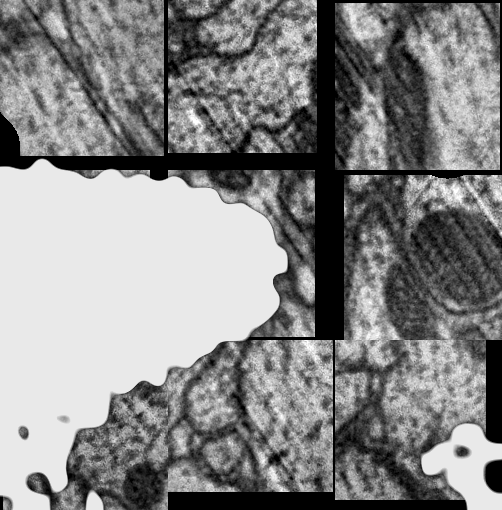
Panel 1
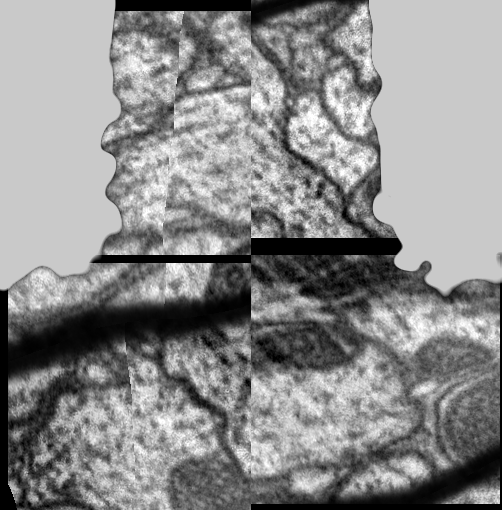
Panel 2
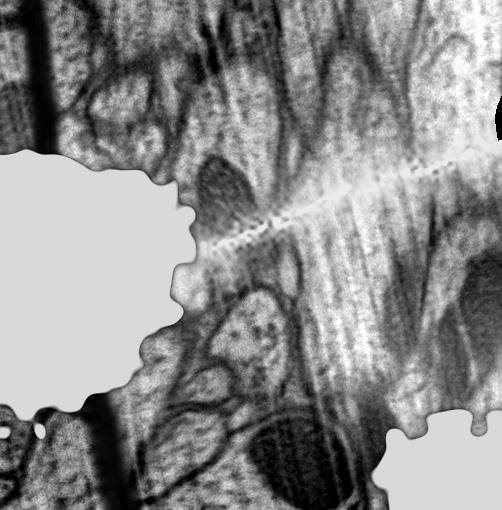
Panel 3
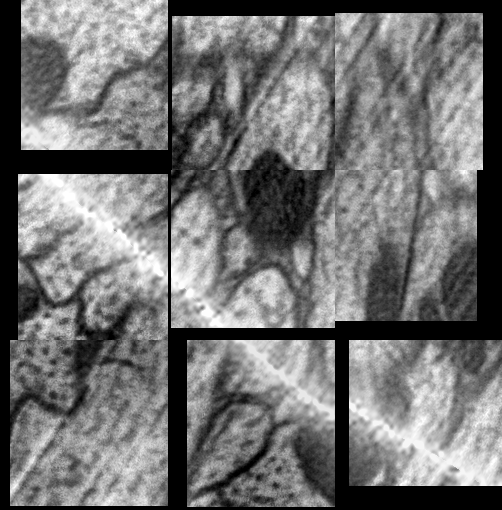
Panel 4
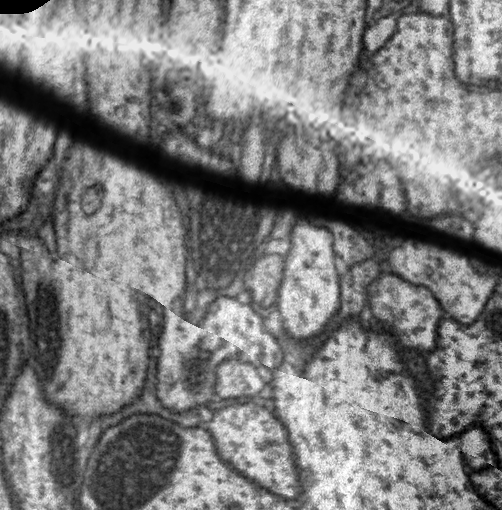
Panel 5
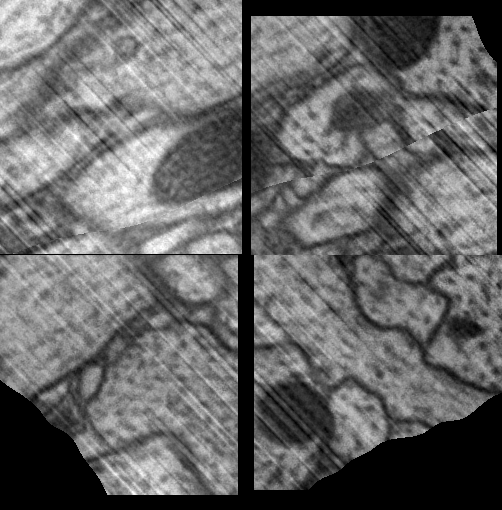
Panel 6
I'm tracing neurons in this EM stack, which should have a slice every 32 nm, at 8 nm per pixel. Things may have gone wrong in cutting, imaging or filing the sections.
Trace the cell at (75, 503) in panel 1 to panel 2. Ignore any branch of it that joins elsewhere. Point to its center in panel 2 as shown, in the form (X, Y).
(357, 113)

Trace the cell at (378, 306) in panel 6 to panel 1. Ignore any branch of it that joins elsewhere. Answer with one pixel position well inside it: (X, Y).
(231, 30)

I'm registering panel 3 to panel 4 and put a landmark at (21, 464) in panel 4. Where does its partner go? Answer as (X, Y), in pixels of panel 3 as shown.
(47, 476)

